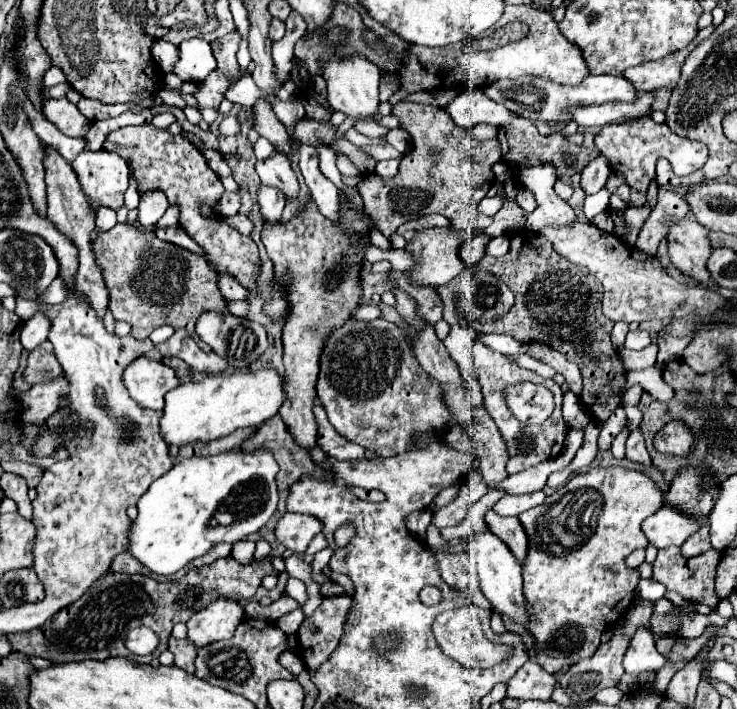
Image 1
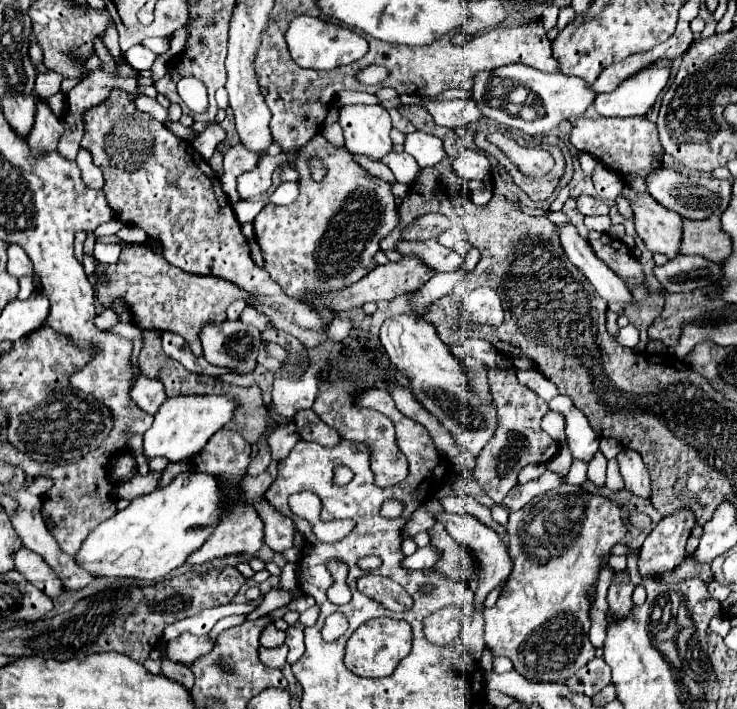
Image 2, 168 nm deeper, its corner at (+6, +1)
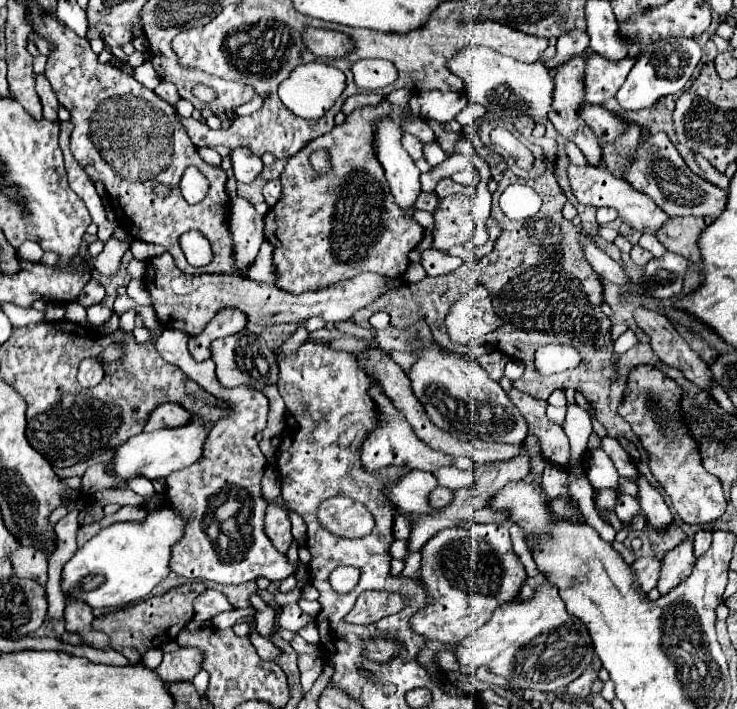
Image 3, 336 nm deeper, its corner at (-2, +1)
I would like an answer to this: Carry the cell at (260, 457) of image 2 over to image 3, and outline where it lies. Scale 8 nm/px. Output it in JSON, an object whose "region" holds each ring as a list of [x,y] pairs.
{"region":[[[270,502],[268,508],[266,508],[266,536],[272,540],[272,544],[276,546],[278,552],[286,552],[294,538],[292,538],[292,532],[290,532],[290,518],[288,518],[288,512],[276,504],[276,502]]]}

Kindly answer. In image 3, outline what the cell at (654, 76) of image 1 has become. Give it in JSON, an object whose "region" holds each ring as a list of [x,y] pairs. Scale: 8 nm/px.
{"region":[[[592,54],[590,62],[586,64],[586,102],[602,104],[604,100],[612,98],[624,84],[636,60],[638,58],[632,56],[622,60],[608,60],[604,56]]]}

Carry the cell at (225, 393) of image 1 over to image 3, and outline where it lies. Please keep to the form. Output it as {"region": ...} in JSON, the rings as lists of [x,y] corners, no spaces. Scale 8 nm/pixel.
{"region":[[[192,414],[190,422],[186,426],[180,428],[164,428],[164,430],[156,430],[156,432],[142,432],[138,436],[128,438],[122,446],[118,446],[116,452],[116,460],[112,462],[110,470],[116,472],[118,476],[122,476],[124,480],[128,480],[134,474],[142,474],[150,480],[158,478],[158,476],[168,476],[176,470],[182,470],[190,464],[194,464],[200,456],[202,456],[202,448],[206,444],[210,432],[210,424],[206,424],[200,416]]]}

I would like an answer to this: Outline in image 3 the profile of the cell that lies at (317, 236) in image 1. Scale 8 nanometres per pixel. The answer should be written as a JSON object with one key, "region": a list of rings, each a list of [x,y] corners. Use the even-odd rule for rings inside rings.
{"region":[[[384,100],[378,108],[368,106],[352,112],[350,116],[346,116],[344,124],[334,126],[330,134],[314,138],[314,142],[308,142],[294,158],[288,158],[286,162],[286,168],[280,176],[282,198],[268,210],[264,218],[264,236],[274,246],[272,258],[276,268],[276,286],[286,292],[298,294],[310,288],[324,288],[330,284],[330,280],[348,280],[362,272],[376,272],[382,276],[398,278],[408,266],[408,252],[422,240],[424,228],[408,218],[404,210],[394,202],[390,184],[382,174],[382,166],[378,166],[378,160],[370,150],[370,134],[374,132],[374,128],[370,126],[370,132],[364,136],[364,112],[368,112],[366,116],[372,118],[390,114],[390,102]],[[316,148],[326,148],[330,152],[332,174],[316,176],[310,168],[308,156]]]}

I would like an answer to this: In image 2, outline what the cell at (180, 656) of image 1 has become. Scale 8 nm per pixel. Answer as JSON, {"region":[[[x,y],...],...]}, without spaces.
{"region":[[[162,658],[162,674],[178,684],[182,684],[184,688],[192,690],[192,684],[194,684],[194,674],[188,666],[182,666],[182,664],[176,664],[176,662],[170,662],[168,658]]]}

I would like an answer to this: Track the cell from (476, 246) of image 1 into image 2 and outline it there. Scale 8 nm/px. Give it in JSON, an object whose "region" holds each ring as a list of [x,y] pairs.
{"region":[[[402,240],[398,244],[398,252],[402,256],[416,256],[420,262],[424,262],[432,272],[452,272],[460,268],[464,262],[462,256],[458,256],[454,250],[438,244],[438,240],[426,240],[426,242],[408,242]]]}

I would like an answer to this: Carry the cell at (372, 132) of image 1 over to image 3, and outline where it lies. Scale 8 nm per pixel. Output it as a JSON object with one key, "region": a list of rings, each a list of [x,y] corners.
{"region":[[[404,134],[404,136],[402,136],[402,146],[404,146],[404,150],[412,156],[412,160],[422,158],[422,142],[420,142],[416,136]]]}

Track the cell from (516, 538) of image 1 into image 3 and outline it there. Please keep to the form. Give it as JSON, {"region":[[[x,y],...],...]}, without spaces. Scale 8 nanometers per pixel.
{"region":[[[436,488],[434,494],[430,494],[430,504],[434,508],[446,508],[454,500],[454,492],[448,488]]]}

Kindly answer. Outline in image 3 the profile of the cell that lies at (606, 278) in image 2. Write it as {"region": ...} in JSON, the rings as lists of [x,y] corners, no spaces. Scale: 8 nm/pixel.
{"region":[[[638,306],[634,308],[634,320],[650,336],[650,346],[660,360],[682,370],[688,380],[702,386],[704,390],[710,390],[710,368],[690,350],[686,340],[676,332],[668,318]]]}

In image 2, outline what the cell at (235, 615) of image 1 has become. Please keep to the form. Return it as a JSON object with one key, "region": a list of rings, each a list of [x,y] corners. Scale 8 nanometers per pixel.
{"region":[[[182,634],[176,640],[166,644],[166,658],[172,662],[182,662],[186,666],[192,666],[194,660],[202,658],[206,652],[210,654],[212,642],[208,636],[194,636],[194,634]]]}

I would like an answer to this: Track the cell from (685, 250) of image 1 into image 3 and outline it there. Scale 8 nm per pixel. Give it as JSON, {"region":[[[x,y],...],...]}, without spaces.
{"region":[[[570,164],[568,168],[568,178],[570,178],[570,184],[572,184],[572,190],[576,194],[576,198],[582,202],[582,204],[592,204],[592,206],[610,206],[618,212],[618,216],[622,218],[624,224],[632,226],[634,230],[642,232],[642,234],[652,234],[656,236],[658,228],[662,228],[662,224],[670,218],[668,214],[664,214],[656,202],[652,198],[648,198],[646,194],[634,190],[630,186],[630,182],[626,180],[620,180],[620,178],[614,178],[610,172],[606,170],[598,170],[596,166],[574,166]]]}

